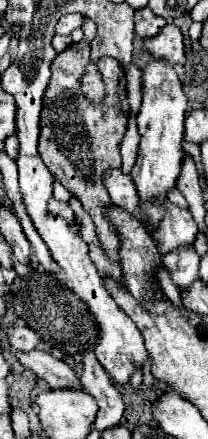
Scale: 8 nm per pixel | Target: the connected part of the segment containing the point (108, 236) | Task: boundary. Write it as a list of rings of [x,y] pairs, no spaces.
[[[86,19],[82,25],[84,39],[80,43],[72,43],[66,51],[58,53],[58,57],[52,61],[52,77],[44,91],[42,99],[42,111],[40,111],[40,137],[38,137],[38,153],[44,161],[44,165],[50,169],[52,177],[60,181],[92,215],[98,237],[102,247],[106,249],[106,255],[118,261],[118,247],[120,241],[116,237],[116,231],[108,221],[104,221],[104,205],[112,205],[108,199],[108,191],[104,189],[102,175],[106,169],[120,167],[120,141],[126,133],[128,123],[128,99],[126,99],[126,77],[124,69],[116,59],[98,59],[98,71],[106,83],[106,99],[102,99],[98,105],[92,105],[82,89],[80,89],[80,77],[84,75],[84,67],[90,61],[90,41],[94,39],[96,25]]]

